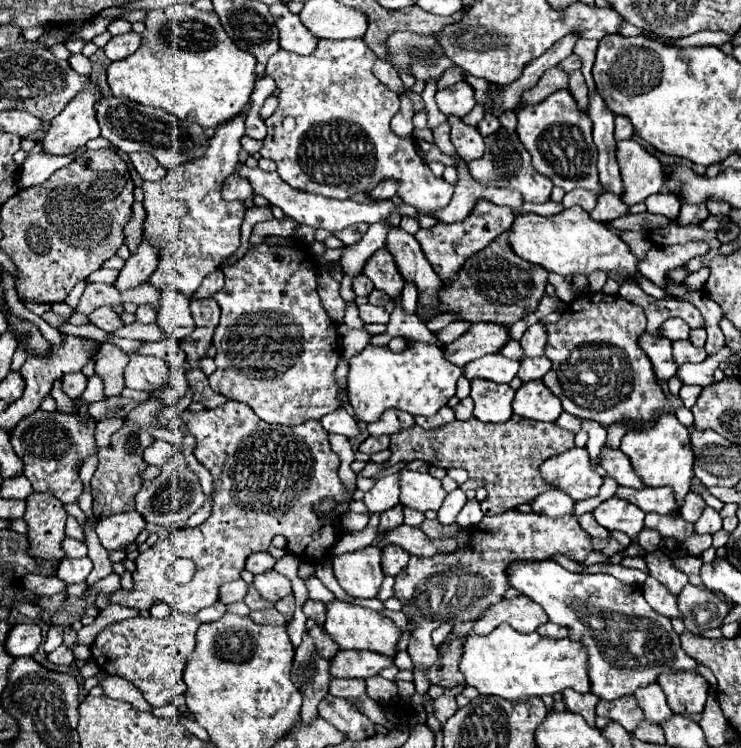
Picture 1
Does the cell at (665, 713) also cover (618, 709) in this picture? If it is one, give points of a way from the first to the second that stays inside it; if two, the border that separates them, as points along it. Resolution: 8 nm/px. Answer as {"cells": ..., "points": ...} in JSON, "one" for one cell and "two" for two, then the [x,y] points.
{"cells":"two","points":[[635,695],[635,698],[637,699],[637,702],[639,703],[641,710],[643,710],[644,712],[645,721]]}

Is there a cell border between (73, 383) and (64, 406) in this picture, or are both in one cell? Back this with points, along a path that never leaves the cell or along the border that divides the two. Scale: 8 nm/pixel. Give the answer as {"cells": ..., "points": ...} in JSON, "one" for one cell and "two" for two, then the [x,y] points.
{"cells":"two","points":[[60,381],[61,390],[67,396],[69,396],[69,398],[73,399]]}

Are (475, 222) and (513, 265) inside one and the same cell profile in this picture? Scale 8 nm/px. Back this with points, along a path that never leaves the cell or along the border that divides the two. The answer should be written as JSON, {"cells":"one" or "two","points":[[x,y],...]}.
{"cells":"two","points":[[455,282],[455,280],[458,280],[460,271],[463,269],[463,264],[466,264],[467,258],[484,250],[499,234],[511,229]]}

